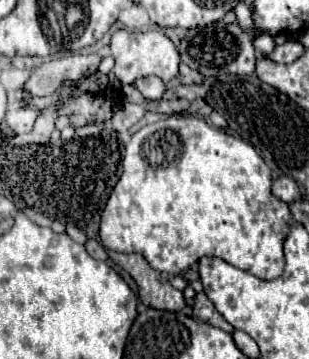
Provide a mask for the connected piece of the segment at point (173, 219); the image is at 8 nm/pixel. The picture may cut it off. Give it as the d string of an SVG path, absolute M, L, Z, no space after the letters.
M171 115L141 127L125 147L123 175L101 213L99 235L107 249L139 253L161 271L179 275L203 255L219 257L237 269L261 279L277 279L283 273L283 239L291 221L287 203L271 195L271 169L243 139L227 135L201 117Z

